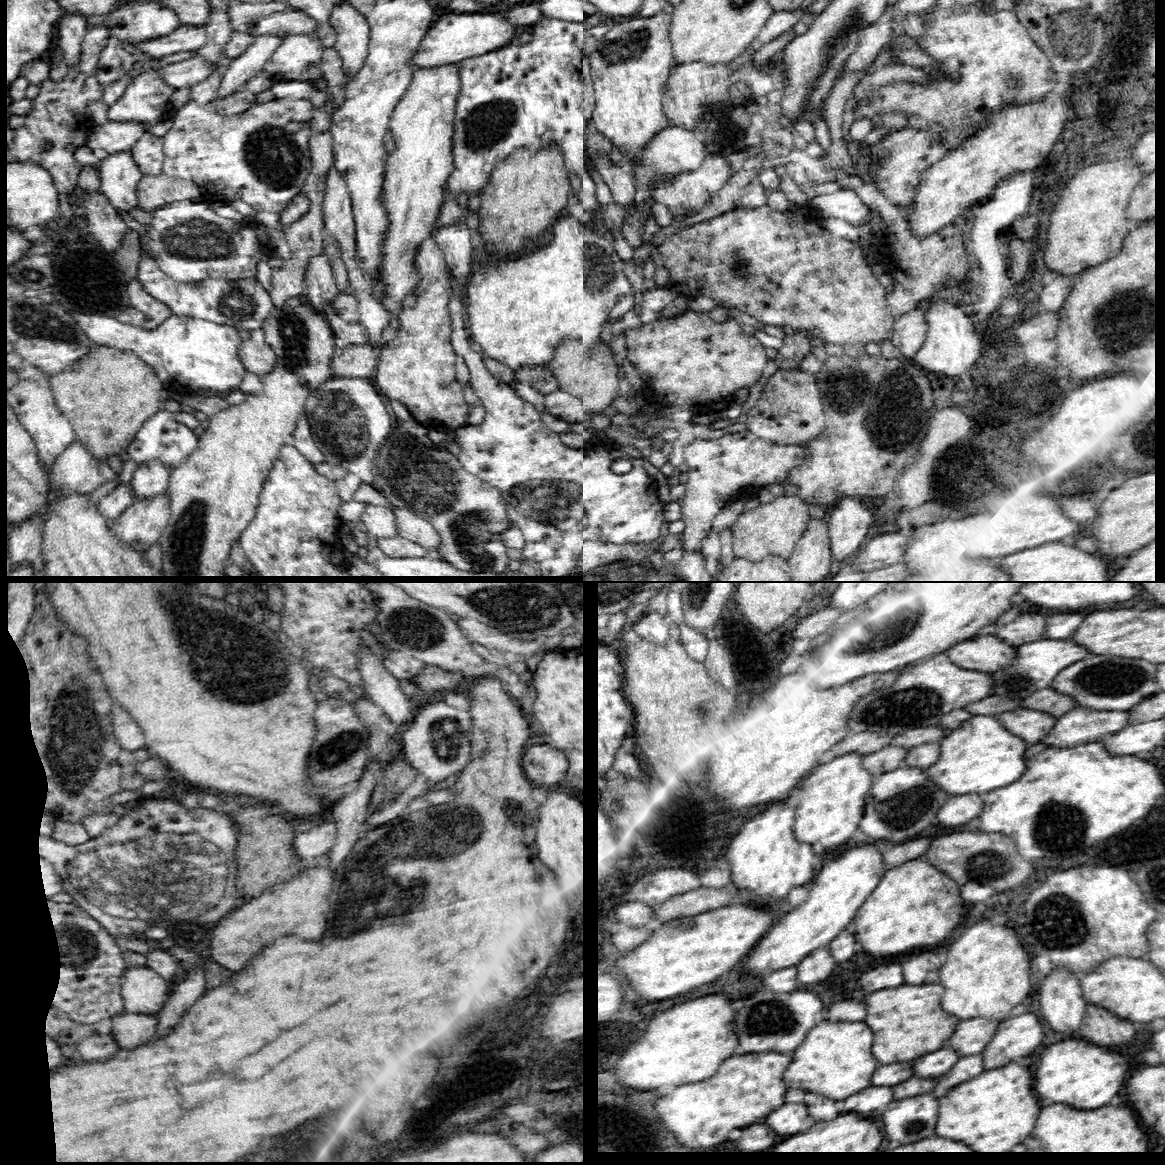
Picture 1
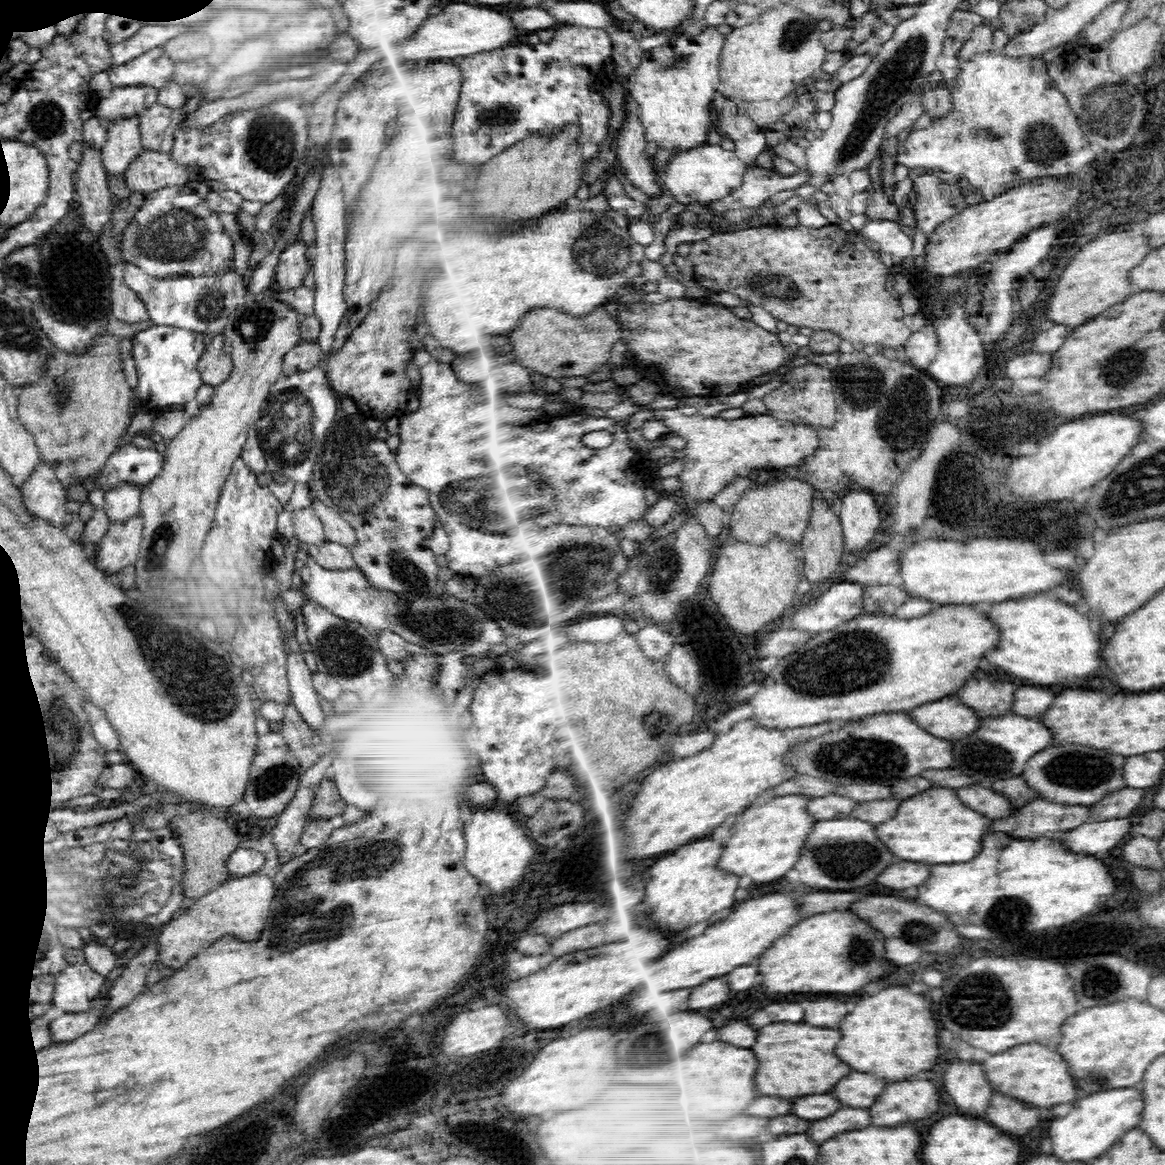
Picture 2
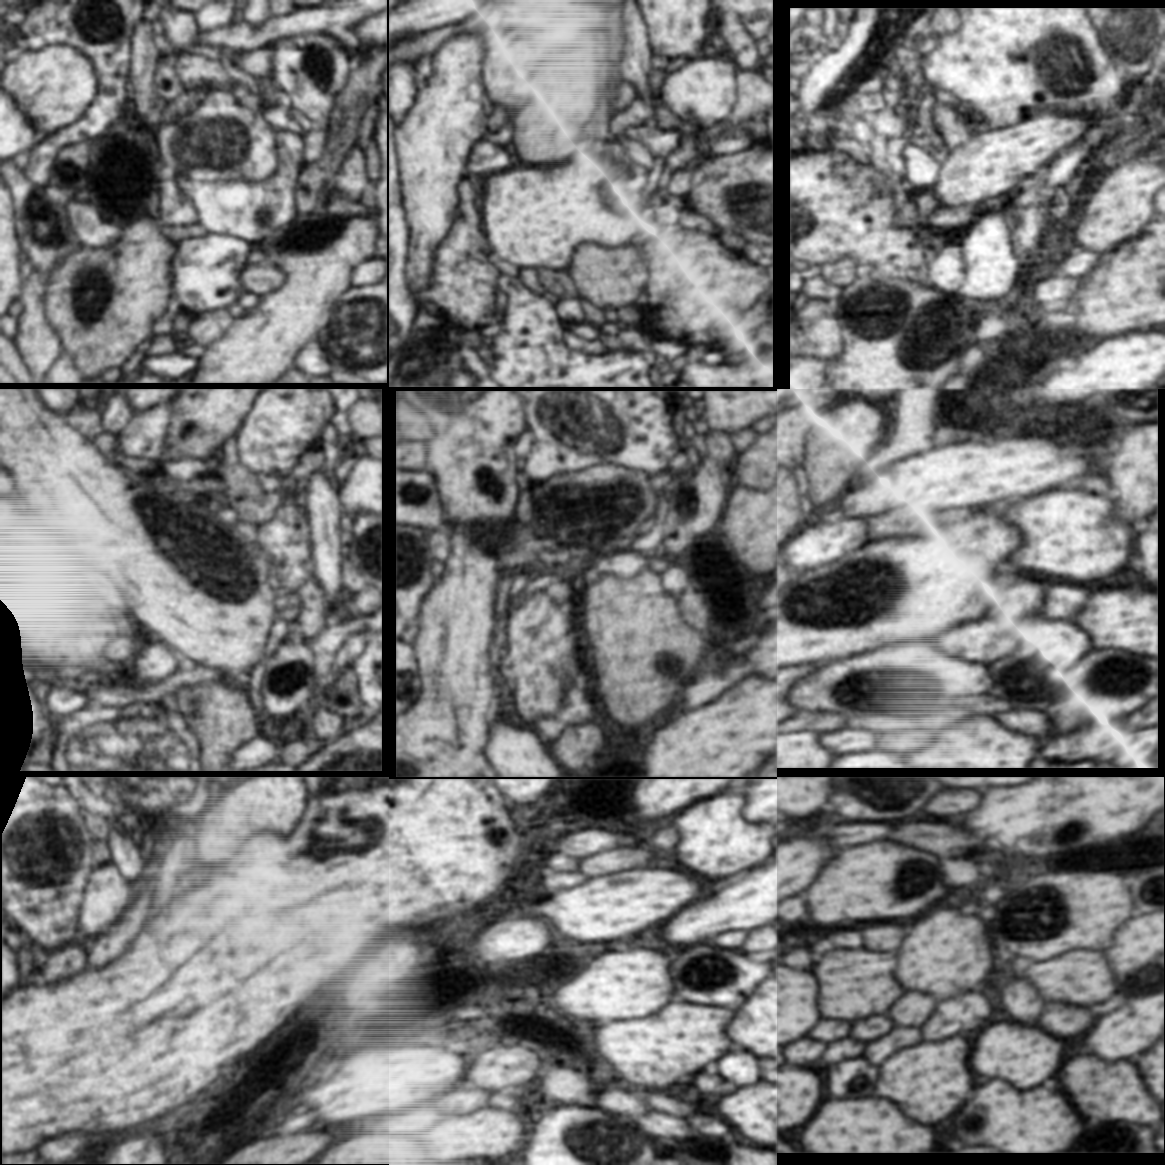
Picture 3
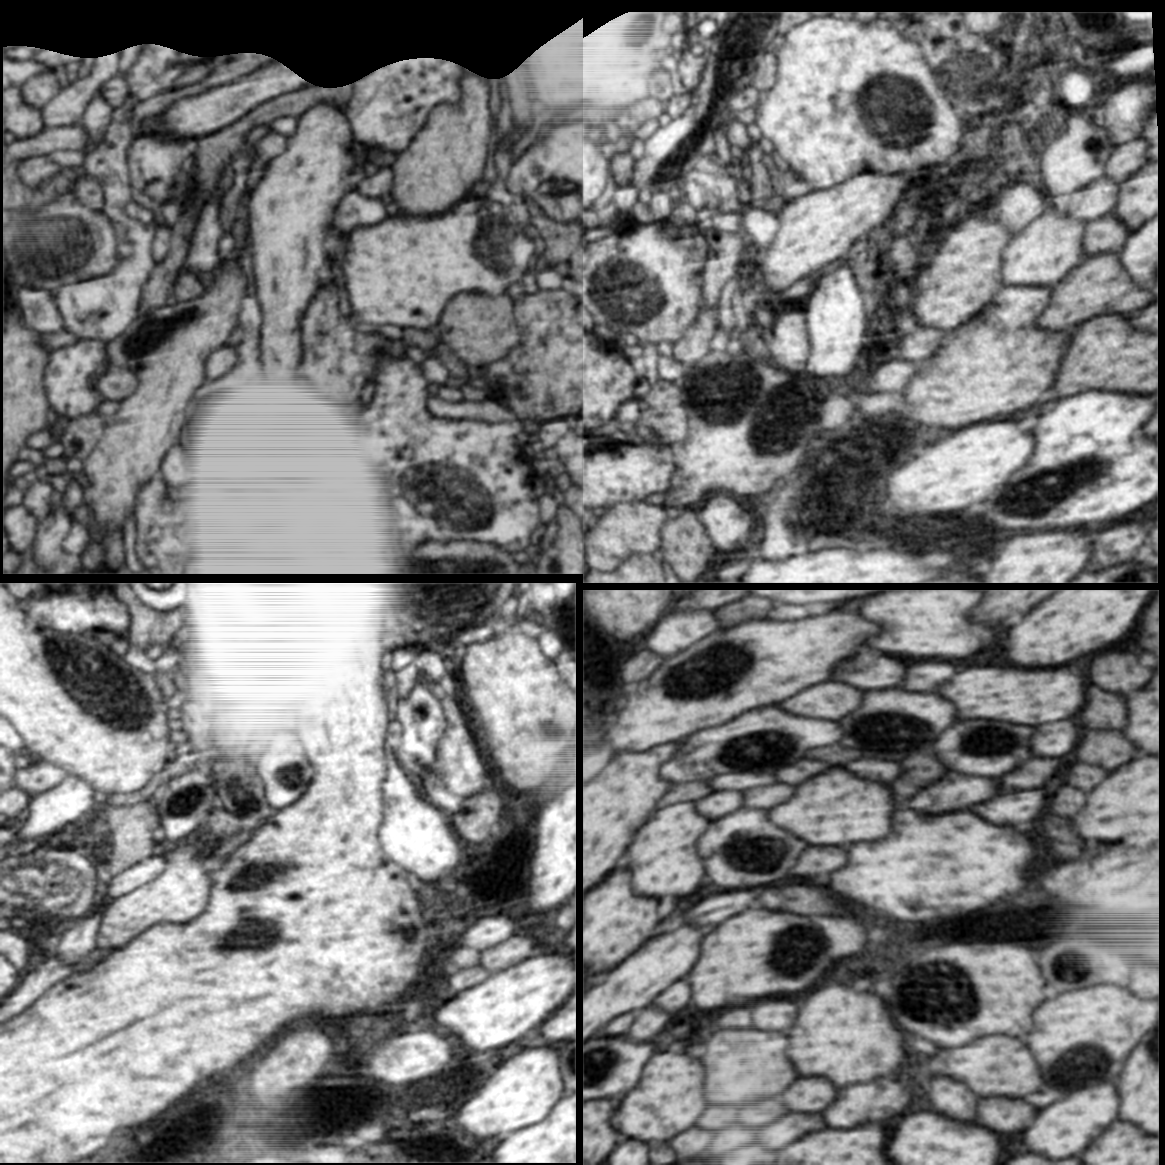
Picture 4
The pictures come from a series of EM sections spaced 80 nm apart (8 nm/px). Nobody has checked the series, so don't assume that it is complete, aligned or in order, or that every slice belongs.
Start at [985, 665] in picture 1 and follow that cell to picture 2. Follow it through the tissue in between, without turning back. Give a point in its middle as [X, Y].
[950, 718]

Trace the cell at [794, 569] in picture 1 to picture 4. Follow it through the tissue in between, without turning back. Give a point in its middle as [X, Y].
[686, 547]

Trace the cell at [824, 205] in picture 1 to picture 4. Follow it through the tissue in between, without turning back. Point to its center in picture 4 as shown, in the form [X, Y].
[762, 228]

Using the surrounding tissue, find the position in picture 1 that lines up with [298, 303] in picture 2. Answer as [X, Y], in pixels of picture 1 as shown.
[332, 307]

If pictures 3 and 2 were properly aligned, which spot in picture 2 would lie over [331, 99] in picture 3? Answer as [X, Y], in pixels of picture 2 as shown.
[280, 175]

